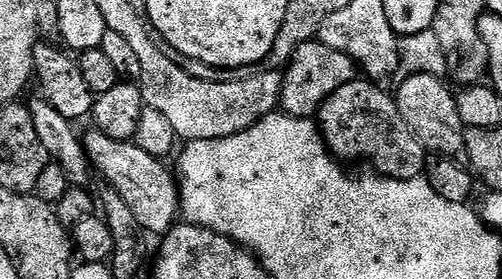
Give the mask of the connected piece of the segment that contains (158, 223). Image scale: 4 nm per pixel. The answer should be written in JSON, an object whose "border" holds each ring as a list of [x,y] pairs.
{"border":[[[99,131],[84,133],[82,144],[88,153],[93,170],[96,169],[116,188],[115,196],[128,204],[134,211],[134,219],[138,219],[141,230],[145,234],[163,235],[177,224],[182,213],[180,190],[177,178],[164,166],[161,158],[142,151],[142,147],[132,141],[115,141],[110,135]]]}

